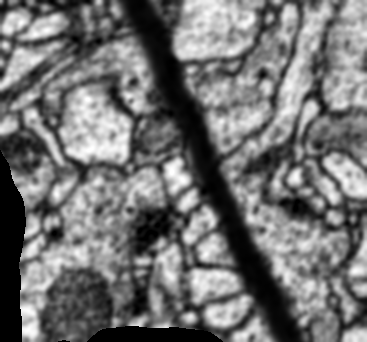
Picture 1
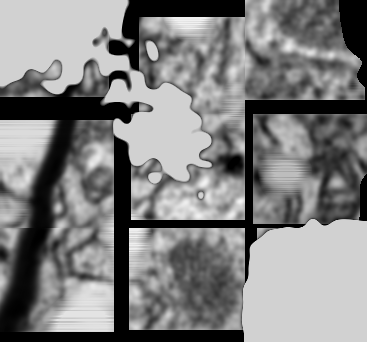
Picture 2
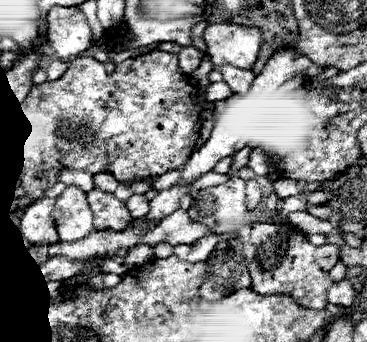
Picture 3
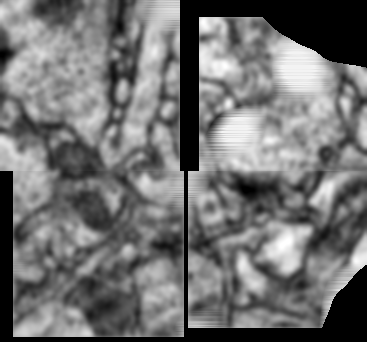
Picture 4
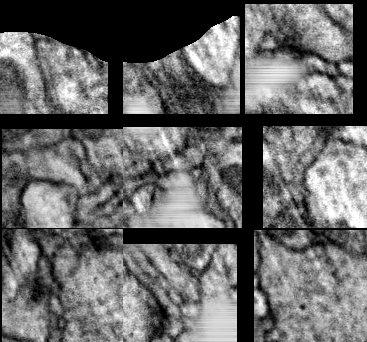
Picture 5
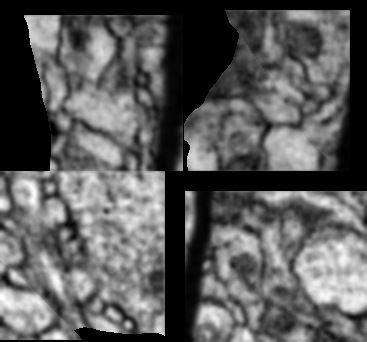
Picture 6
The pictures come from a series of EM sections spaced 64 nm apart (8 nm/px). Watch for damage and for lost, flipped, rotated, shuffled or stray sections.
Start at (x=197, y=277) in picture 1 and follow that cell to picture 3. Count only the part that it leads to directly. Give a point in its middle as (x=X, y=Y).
(x=72, y=217)

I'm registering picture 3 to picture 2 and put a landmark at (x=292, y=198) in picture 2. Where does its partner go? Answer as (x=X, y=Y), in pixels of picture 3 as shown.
(x=166, y=47)

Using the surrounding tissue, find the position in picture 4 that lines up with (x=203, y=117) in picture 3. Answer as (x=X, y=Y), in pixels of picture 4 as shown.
(x=232, y=187)

